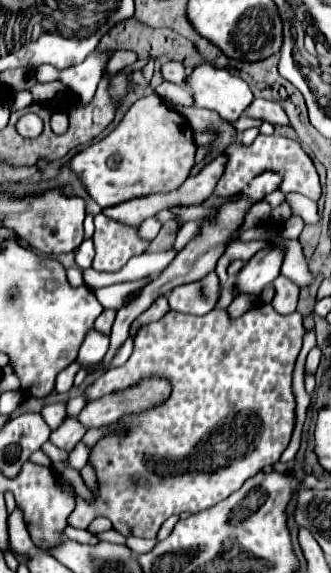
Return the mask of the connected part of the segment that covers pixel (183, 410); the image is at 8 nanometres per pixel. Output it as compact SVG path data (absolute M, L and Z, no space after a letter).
M257 303L237 319L231 319L227 309L213 309L203 317L169 311L159 321L141 327L135 335L135 349L129 361L121 367L109 367L85 389L83 395L87 401L93 401L113 391L131 389L147 377L167 379L171 383L171 395L157 407L121 417L117 425L127 431L105 435L95 443L89 453L89 465L97 475L97 493L91 501L81 499L65 477L57 479L59 485L75 497L75 509L67 517L67 525L87 529L95 517L103 515L123 535L155 539L159 527L171 515L209 509L237 491L263 467L277 463L287 449L295 427L295 397L291 381L303 333L301 313L279 315L269 303Z

